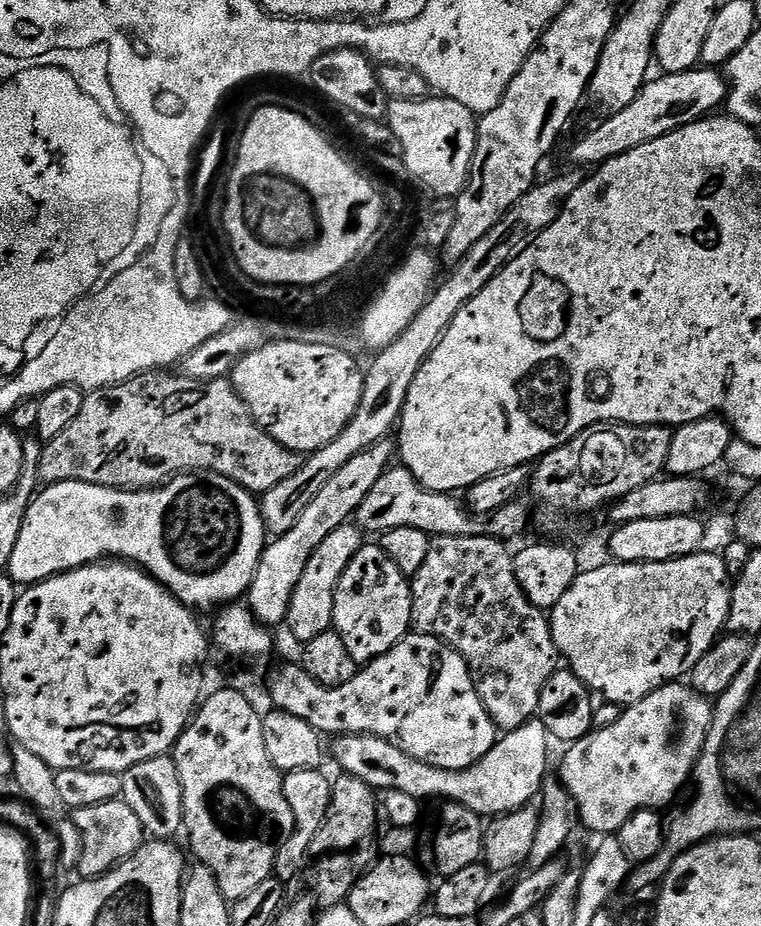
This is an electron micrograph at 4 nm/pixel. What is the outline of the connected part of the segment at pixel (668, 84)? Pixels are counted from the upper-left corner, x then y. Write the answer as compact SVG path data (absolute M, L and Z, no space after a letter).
M697 67L690 72L670 72L657 75L645 83L644 89L626 106L626 110L611 113L597 128L592 128L572 148L573 165L605 164L610 158L626 154L654 138L662 138L674 130L696 120L705 119L717 111L716 108L728 99L728 81L717 69Z

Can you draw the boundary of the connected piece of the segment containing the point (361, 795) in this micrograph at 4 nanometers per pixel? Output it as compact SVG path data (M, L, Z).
M343 775L332 780L332 801L328 817L314 838L312 857L306 868L306 876L308 872L308 880L313 890L320 895L321 905L324 906L345 903L350 890L378 859L376 835L382 825L382 813L377 789L370 787L365 780L359 780L357 776Z

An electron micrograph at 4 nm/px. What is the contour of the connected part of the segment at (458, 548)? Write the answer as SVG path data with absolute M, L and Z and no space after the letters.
M437 536L433 539L432 545L430 546L430 554L426 554L426 562L422 562L422 570L418 570L416 576L411 577L410 583L412 586L412 628L423 634L423 636L439 636L444 643L449 644L454 651L458 654L462 654L462 658L466 662L466 666L470 670L472 675L472 681L474 686L478 690L478 698L482 698L482 706L486 706L486 714L490 714L490 718L494 723L496 723L497 729L501 733L513 732L518 730L518 726L527 724L529 720L536 716L536 711L538 710L538 698L542 698L542 686L546 686L546 682L550 682L550 678L558 670L558 653L556 647L554 646L554 638L552 637L552 626L549 617L546 615L545 609L536 608L533 604L526 598L526 594L522 590L522 586L518 586L518 578L514 574L514 556L510 551L508 553L509 545L505 541L497 540L494 536Z

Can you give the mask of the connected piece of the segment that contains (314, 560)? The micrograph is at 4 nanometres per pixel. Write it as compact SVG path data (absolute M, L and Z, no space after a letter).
M349 522L338 526L338 530L333 530L324 539L322 546L314 550L298 586L294 586L294 598L290 598L290 610L286 621L286 628L292 631L294 639L300 640L301 645L306 645L314 638L318 638L318 634L333 631L334 594L338 590L338 582L346 566L350 566L350 558L354 558L354 554L358 554L358 550L363 548L365 543L365 533L357 528L355 523Z

